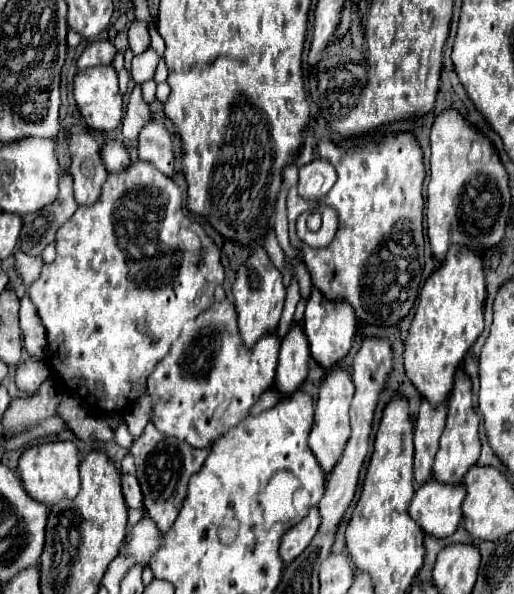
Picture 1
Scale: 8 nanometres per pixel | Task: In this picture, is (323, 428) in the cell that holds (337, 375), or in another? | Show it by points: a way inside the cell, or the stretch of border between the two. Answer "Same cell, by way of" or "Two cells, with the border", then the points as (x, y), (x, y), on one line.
Same cell, by way of (338, 401)

